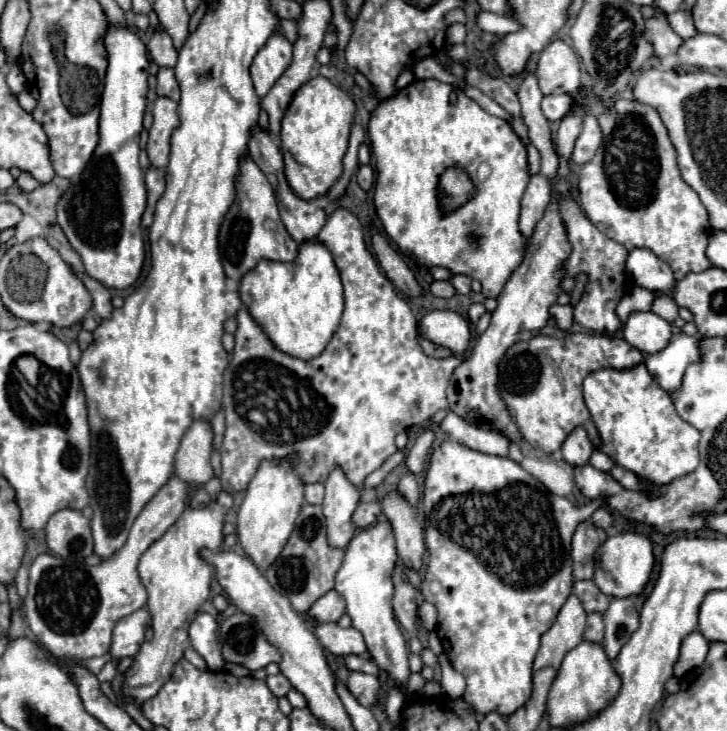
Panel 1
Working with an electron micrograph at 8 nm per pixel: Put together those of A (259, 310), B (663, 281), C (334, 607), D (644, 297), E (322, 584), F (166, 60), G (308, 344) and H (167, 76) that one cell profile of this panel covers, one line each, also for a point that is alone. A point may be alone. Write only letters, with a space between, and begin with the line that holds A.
A G
B
C
D
E
F
H

